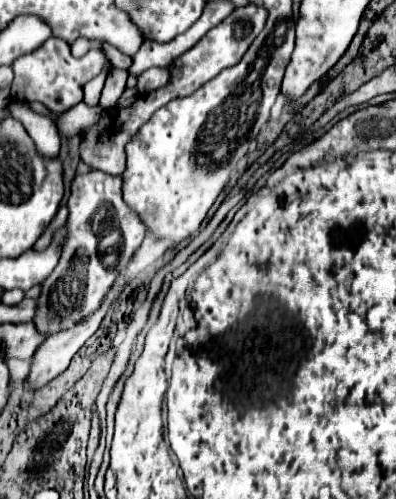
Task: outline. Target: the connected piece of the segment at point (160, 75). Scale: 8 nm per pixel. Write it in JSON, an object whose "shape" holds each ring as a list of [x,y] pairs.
{"shape":[[[151,68],[151,70],[145,70],[145,74],[141,74],[141,76],[137,78],[137,90],[139,90],[139,94],[149,92],[149,90],[153,90],[153,88],[165,86],[167,80],[169,80],[167,74],[169,74],[167,68]]]}

